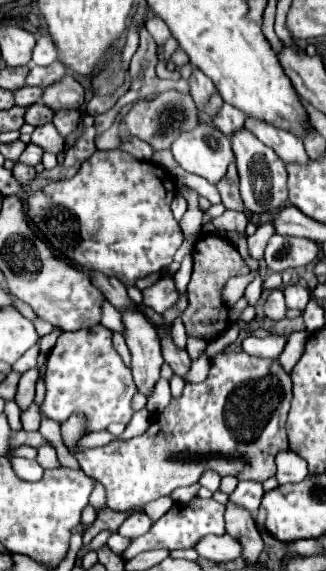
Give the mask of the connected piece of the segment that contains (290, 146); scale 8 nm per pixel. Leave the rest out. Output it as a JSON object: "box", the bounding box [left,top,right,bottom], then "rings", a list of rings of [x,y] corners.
{"box":[246,117,308,163],"rings":[[[246,117],[246,129],[250,129],[264,145],[272,147],[276,151],[276,155],[284,161],[284,163],[302,163],[308,161],[308,155],[304,151],[304,145],[298,137],[294,137],[288,131],[276,129],[270,123]]]}

